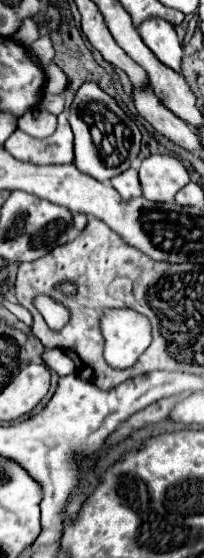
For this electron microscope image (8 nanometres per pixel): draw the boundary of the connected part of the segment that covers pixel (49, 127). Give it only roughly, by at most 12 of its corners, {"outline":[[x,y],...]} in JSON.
{"outline":[[42,104],[18,118],[18,128],[46,138],[56,130],[56,116]]}

